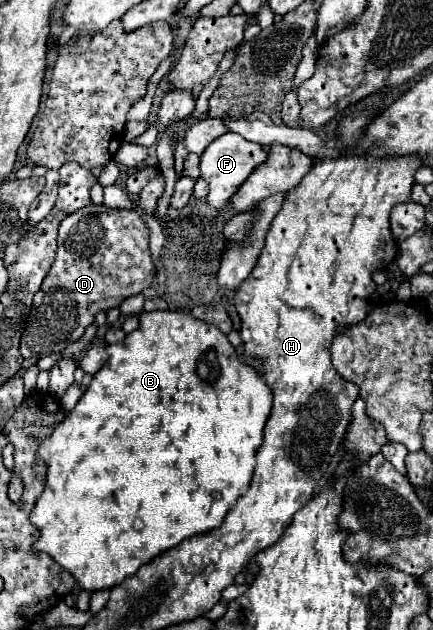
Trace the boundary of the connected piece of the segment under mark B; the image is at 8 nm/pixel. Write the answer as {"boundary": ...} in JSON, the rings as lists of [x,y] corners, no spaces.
{"boundary":[[[142,311],[138,319],[138,329],[128,333],[124,341],[106,345],[106,365],[94,375],[92,385],[84,391],[76,407],[66,415],[62,423],[54,427],[50,439],[44,439],[38,449],[38,457],[48,463],[48,475],[44,493],[40,495],[36,507],[30,513],[30,521],[40,529],[40,537],[32,547],[36,551],[48,553],[58,565],[62,565],[76,577],[82,589],[90,591],[120,585],[126,577],[134,575],[144,563],[148,563],[156,555],[168,551],[170,547],[176,547],[192,535],[200,535],[204,531],[212,531],[212,527],[220,527],[222,519],[226,517],[226,511],[234,507],[236,499],[244,495],[244,491],[250,485],[250,477],[256,463],[256,451],[262,443],[262,429],[272,407],[272,389],[264,383],[260,371],[240,361],[236,349],[230,345],[228,337],[218,327],[194,319],[190,313],[182,311]]]}

